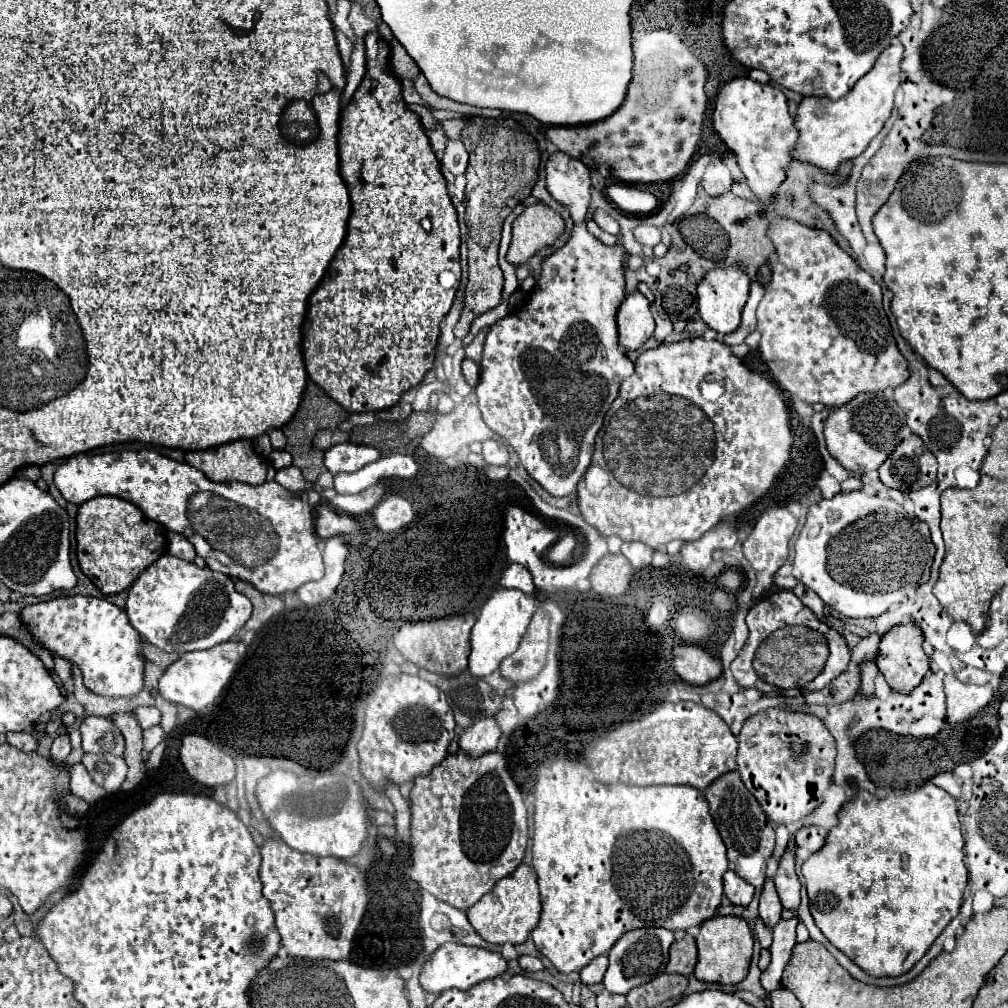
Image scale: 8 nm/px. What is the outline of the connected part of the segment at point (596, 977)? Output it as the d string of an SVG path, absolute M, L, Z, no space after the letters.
M606 955L592 959L592 961L580 971L580 979L582 979L582 983L586 983L586 985L602 983L602 977L604 977L606 967L608 967L608 957L606 957Z

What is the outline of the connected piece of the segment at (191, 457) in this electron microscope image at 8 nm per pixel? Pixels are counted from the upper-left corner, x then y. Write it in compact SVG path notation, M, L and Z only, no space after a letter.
M250 439L186 453L186 463L200 469L212 481L240 481L248 485L266 481L266 463L258 457Z

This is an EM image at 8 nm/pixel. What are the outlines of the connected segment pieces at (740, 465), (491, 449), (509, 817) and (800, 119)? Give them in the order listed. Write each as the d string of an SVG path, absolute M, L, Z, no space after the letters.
M694 337L676 343L662 343L654 349L644 351L636 361L634 375L622 381L620 393L606 415L622 411L622 407L626 407L630 399L642 399L642 395L678 395L678 399L690 399L694 407L702 407L702 411L706 411L706 419L714 419L714 463L710 463L710 471L706 471L706 475L702 475L702 479L698 479L698 483L690 487L690 491L682 491L682 495L670 495L670 499L654 499L654 495L660 493L644 493L644 483L618 483L618 479L610 475L610 467L606 467L606 451L602 451L602 439L596 439L592 465L608 473L608 483L600 489L588 489L586 479L582 479L578 483L576 493L580 515L586 523L592 523L592 527L596 527L596 531L602 537L618 535L622 541L640 541L644 545L650 545L652 549L664 547L672 539L700 539L724 517L744 511L758 497L762 497L788 465L792 449L790 411L786 407L786 401L782 399L780 389L759 373L749 369L730 351L730 347L726 347L720 341L706 341L704 337Z
M486 441L482 453L488 465L508 465L508 449L496 441Z
M462 749L454 755L448 755L446 761L442 761L440 765L432 767L430 775L426 777L418 777L414 779L414 787L410 791L410 813L412 813L412 823L410 823L410 847L412 847L412 879L420 883L422 889L430 891L436 899L440 901L446 901L450 903L452 907L456 909L470 909L484 893L488 893L502 877L510 875L520 863L522 863L522 857L524 857L524 851L526 851L526 843L528 843L528 821L526 821L526 805L522 801L522 793L518 789L518 785L514 783L514 779L510 777L510 773L506 771L506 761L500 753L492 751L492 753L486 753L486 755L480 755L480 757L470 757L468 753L464 753Z
M892 43L882 51L876 59L874 67L838 101L830 101L826 97L806 97L798 107L796 129L800 131L800 139L794 151L794 159L812 163L826 171L836 171L842 161L854 159L860 155L868 143L880 133L890 111L894 107L894 95L900 87L900 61L904 47L900 43Z

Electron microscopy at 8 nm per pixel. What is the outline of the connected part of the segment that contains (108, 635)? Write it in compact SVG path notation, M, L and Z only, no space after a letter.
M56 597L26 607L20 613L30 635L50 653L66 657L82 669L88 689L106 697L132 697L144 685L144 657L140 655L140 635L130 627L126 611L96 597Z

